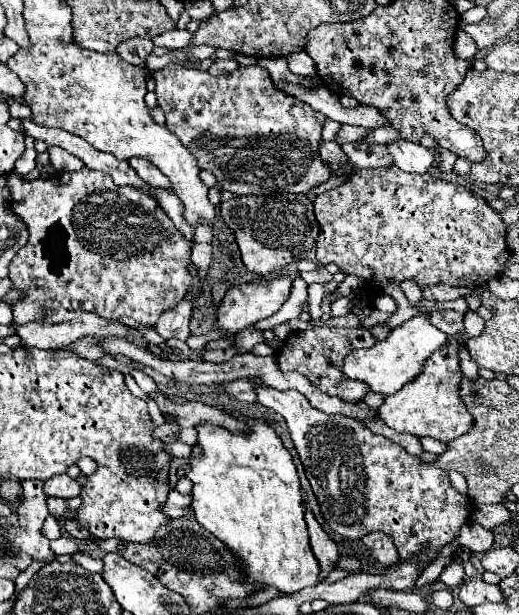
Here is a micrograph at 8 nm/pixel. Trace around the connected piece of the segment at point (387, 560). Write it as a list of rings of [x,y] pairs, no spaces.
[[[371,532],[363,538],[363,544],[367,546],[367,550],[371,552],[371,556],[381,564],[381,566],[395,566],[399,564],[399,556],[395,552],[395,546],[391,544],[391,540],[387,540],[387,536],[383,536],[381,532]]]

